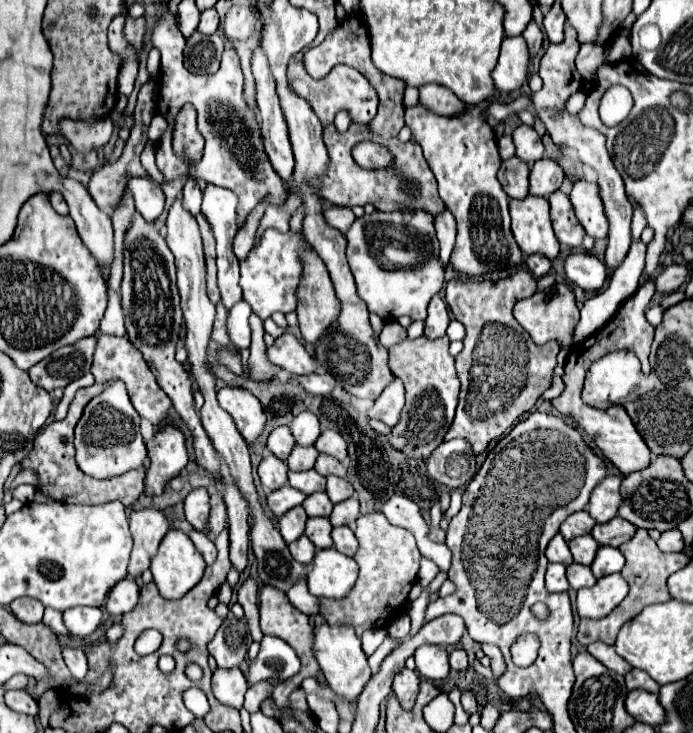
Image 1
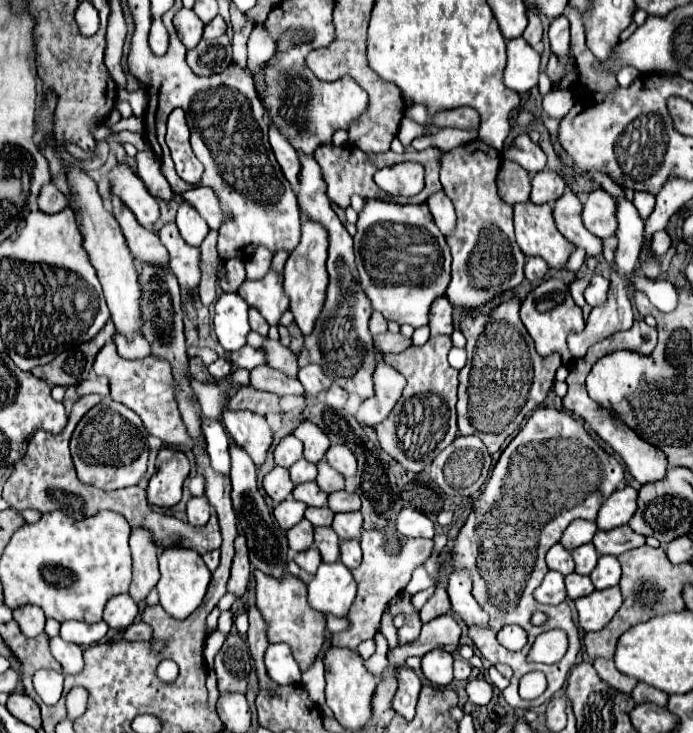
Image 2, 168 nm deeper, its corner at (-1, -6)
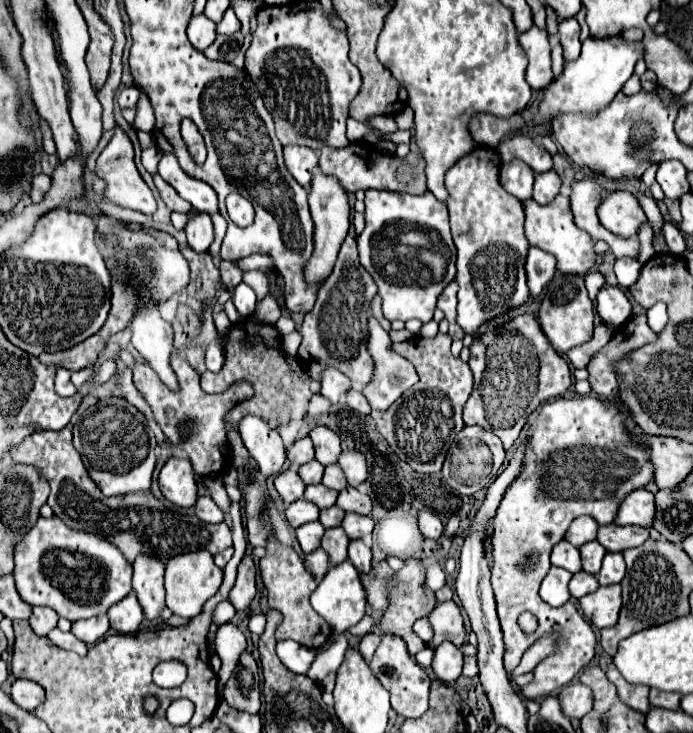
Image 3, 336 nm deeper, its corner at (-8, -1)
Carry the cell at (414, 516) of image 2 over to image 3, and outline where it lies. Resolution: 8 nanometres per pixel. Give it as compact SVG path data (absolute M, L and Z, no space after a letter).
M428 509L418 513L418 525L420 525L422 535L430 537L430 539L438 539L444 531L444 525L442 525L440 517L434 511L428 511Z

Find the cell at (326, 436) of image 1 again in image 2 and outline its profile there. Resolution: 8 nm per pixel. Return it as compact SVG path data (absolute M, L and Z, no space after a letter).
M331 446L327 450L327 462L343 476L343 478L349 478L349 476L355 476L357 472L357 458L351 454L351 450L347 446Z

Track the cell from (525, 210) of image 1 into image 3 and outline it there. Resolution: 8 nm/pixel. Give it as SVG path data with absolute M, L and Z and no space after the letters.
M558 195L552 203L548 205L538 205L534 199L524 201L524 211L526 211L526 239L530 245L540 247L556 257L556 265L562 273L576 273L584 275L590 271L590 267L596 261L596 255L592 251L592 237L578 229L572 221L572 211L570 211L570 201L564 195Z

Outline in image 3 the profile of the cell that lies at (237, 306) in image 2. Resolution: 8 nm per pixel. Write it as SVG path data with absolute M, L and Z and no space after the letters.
M240 283L234 291L230 291L230 299L242 317L248 317L256 305L256 293L246 283Z

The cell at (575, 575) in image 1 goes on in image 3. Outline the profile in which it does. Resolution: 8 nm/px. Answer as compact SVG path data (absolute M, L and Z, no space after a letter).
M578 571L576 575L572 575L572 581L570 581L570 595L574 599L580 599L588 593L594 593L596 589L600 587L598 579L586 571Z

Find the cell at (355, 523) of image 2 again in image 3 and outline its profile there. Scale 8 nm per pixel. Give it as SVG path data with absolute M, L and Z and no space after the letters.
M346 513L342 527L350 539L362 539L364 535L370 535L374 529L374 521L368 515L358 515L358 513Z

